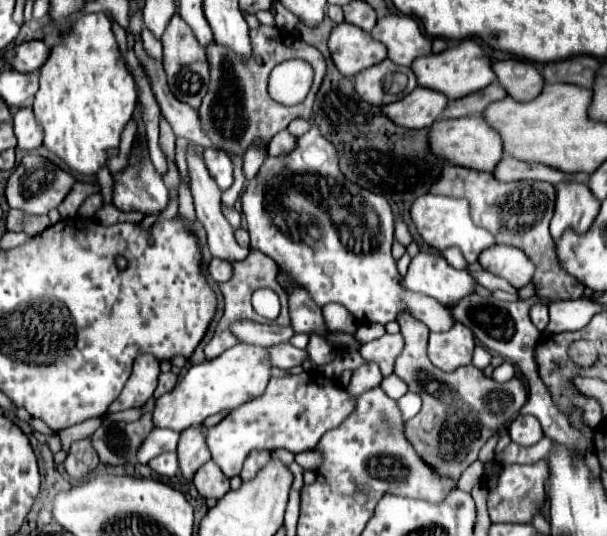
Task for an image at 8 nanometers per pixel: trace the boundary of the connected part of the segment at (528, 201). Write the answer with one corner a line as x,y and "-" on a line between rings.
446,165
446,169
442,171
442,177
436,181
436,185
430,189
430,193
468,199
472,221
476,225
488,229
496,237
496,243
514,245
514,247
522,249
528,255
528,259
536,265
534,283
538,287
540,297
548,297
550,301
564,301
564,299
580,299
582,297
582,293
584,293
582,283
578,283
578,279
574,279
574,277
566,275
566,271
562,271
562,265
560,265
558,255
556,255
554,239
550,237
550,231
548,231
548,223
550,223
550,217
554,213
554,205
556,205
556,189
554,189
554,185
550,185
546,181
530,181
530,179
528,181
502,183
502,181
494,179
492,173
486,173
486,171
476,171
476,169
458,167
458,165

